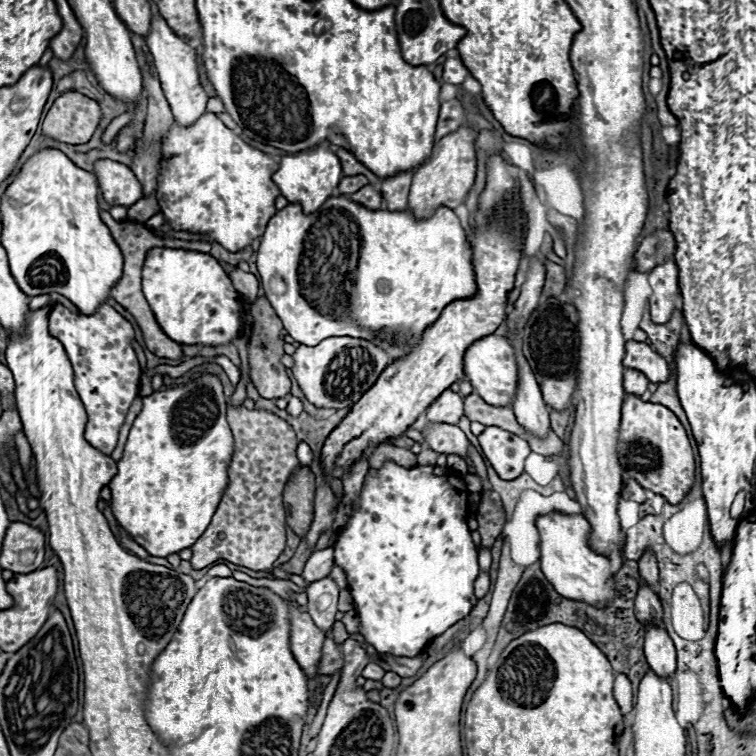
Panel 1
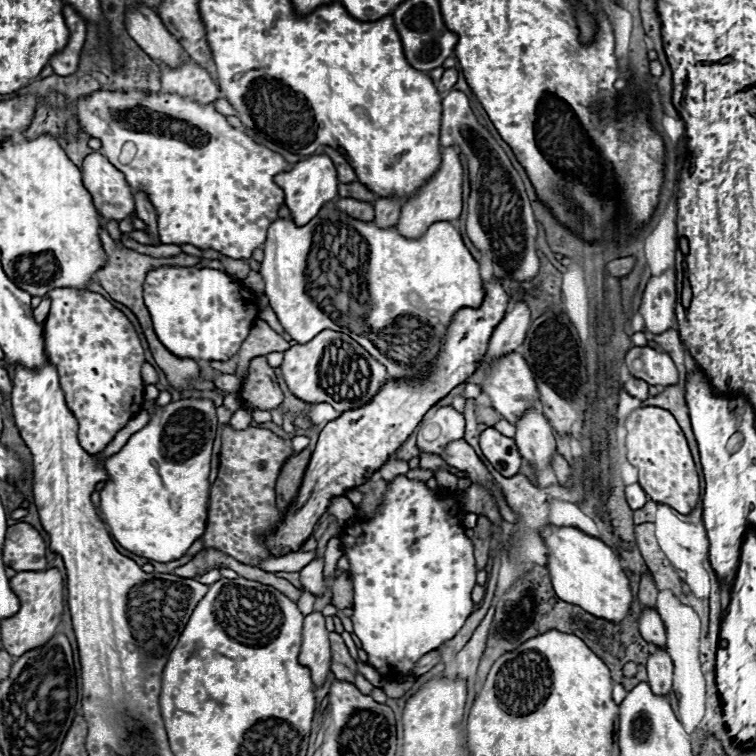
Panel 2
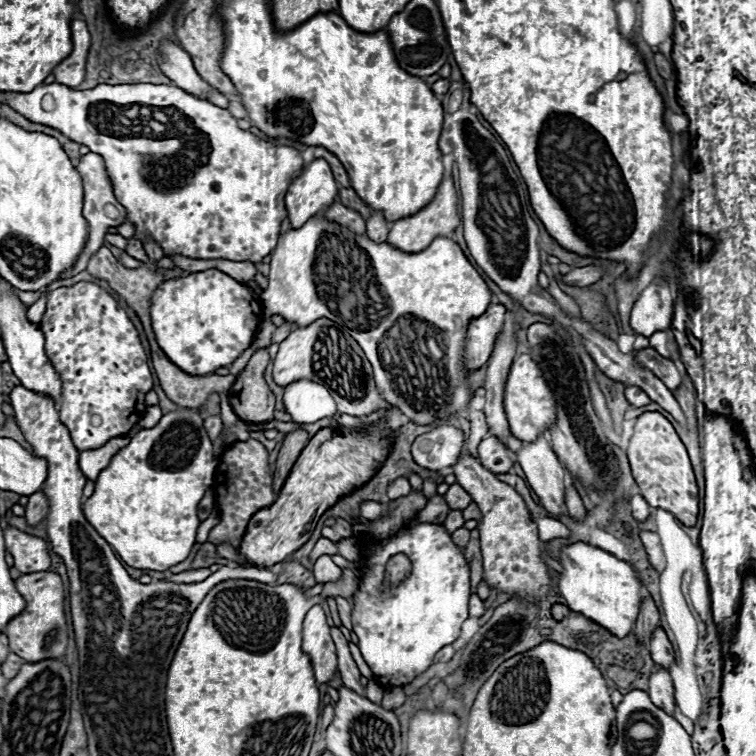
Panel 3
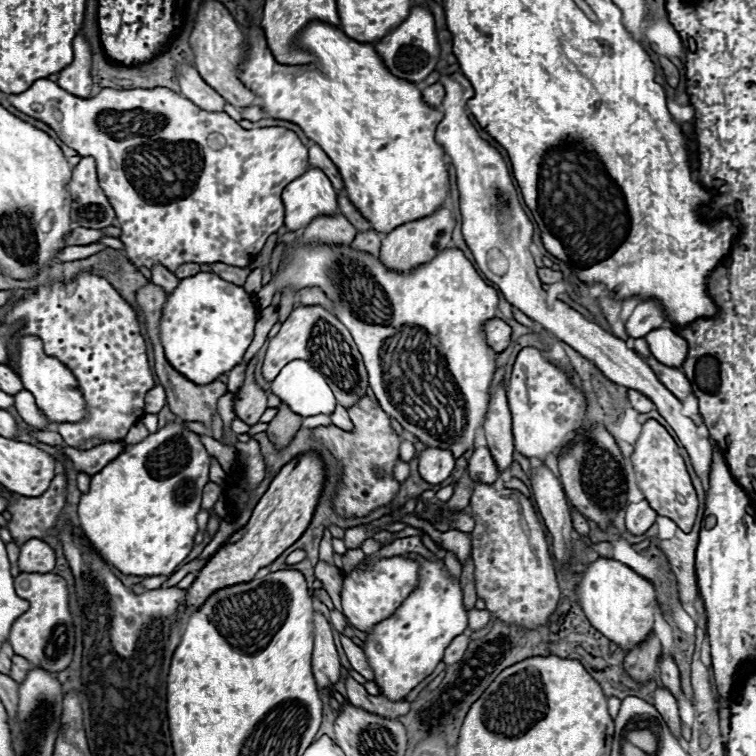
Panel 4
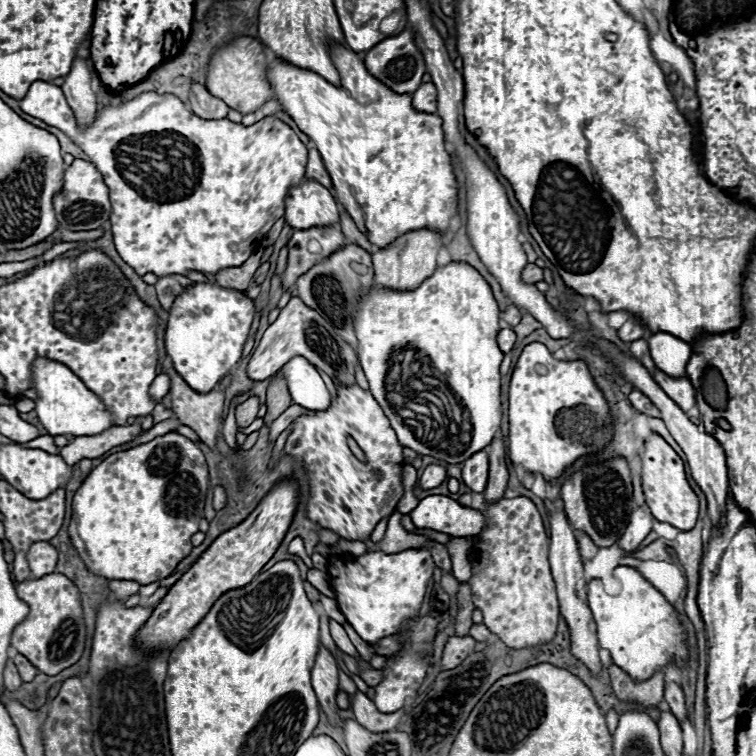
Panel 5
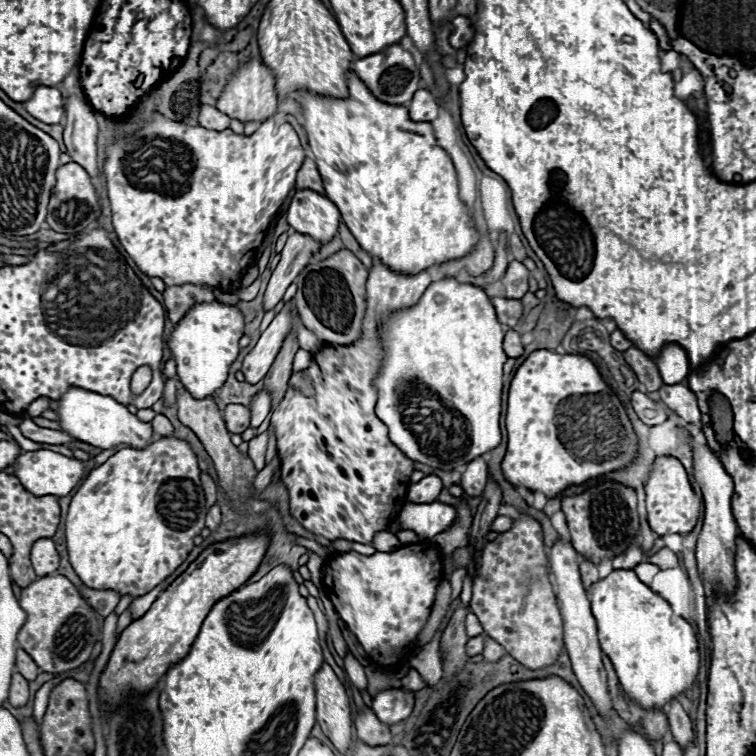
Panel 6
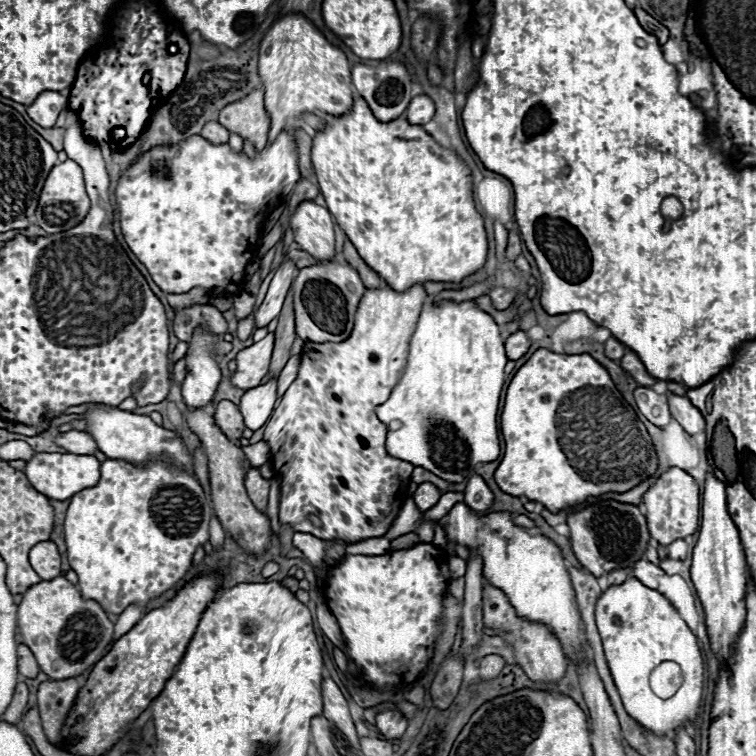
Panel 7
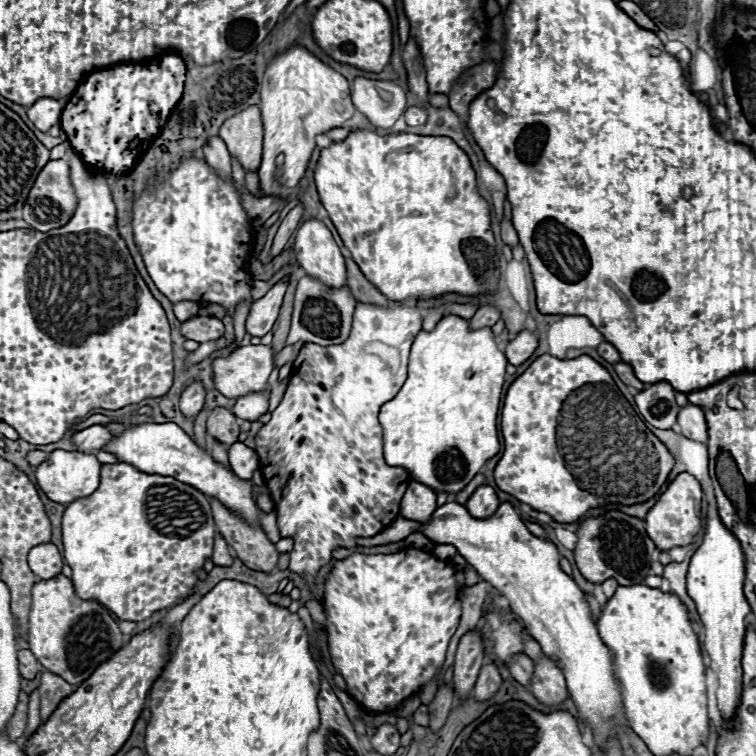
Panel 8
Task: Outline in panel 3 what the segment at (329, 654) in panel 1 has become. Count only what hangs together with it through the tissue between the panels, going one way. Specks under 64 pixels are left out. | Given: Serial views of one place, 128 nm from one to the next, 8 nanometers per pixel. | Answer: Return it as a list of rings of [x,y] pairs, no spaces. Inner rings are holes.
[[[332,626],[332,638],[334,638],[334,644],[338,648],[338,672],[340,672],[340,678],[342,678],[344,686],[354,690],[356,694],[364,696],[364,688],[360,684],[360,672],[358,672],[358,668],[356,668],[352,656],[350,656],[346,638],[342,636],[342,632],[336,626]]]

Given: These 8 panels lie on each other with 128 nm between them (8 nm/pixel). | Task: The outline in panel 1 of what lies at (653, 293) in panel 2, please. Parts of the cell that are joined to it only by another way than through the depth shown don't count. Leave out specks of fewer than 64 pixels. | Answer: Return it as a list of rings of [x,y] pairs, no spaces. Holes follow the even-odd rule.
[[[674,262],[656,266],[648,274],[652,294],[650,294],[650,314],[654,324],[666,324],[674,312],[674,296],[678,294],[678,268]]]

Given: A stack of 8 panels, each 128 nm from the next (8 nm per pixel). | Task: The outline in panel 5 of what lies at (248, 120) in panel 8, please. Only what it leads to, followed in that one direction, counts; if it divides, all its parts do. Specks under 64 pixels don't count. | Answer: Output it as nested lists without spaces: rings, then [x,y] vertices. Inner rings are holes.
[[[238,38],[230,42],[228,46],[220,48],[212,56],[206,88],[210,90],[212,96],[220,98],[222,102],[238,110],[240,114],[250,114],[250,112],[256,112],[262,104],[266,104],[274,96],[272,84],[268,82],[266,74],[268,74],[268,60],[266,60],[262,44],[254,38]]]

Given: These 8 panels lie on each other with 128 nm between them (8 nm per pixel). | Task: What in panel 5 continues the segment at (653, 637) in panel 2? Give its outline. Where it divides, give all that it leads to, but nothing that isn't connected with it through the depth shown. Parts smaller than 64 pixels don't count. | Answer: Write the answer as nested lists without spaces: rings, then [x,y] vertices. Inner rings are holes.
[[[672,682],[672,684],[668,684],[668,688],[664,690],[664,700],[666,700],[666,704],[668,704],[670,712],[674,714],[674,718],[682,724],[682,722],[684,722],[684,718],[686,718],[684,694],[682,694],[682,690],[680,690],[674,682]]]

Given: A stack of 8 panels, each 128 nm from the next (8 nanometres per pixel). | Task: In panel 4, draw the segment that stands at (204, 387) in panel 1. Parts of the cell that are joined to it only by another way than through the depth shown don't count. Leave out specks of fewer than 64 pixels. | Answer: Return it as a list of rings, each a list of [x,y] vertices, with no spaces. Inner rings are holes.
[[[170,422],[150,434],[130,450],[120,452],[98,474],[92,476],[90,490],[80,496],[78,520],[92,548],[102,560],[122,574],[130,576],[170,576],[174,568],[188,556],[198,532],[196,514],[200,512],[202,488],[208,480],[210,454],[202,446],[198,434],[186,430],[182,422]]]

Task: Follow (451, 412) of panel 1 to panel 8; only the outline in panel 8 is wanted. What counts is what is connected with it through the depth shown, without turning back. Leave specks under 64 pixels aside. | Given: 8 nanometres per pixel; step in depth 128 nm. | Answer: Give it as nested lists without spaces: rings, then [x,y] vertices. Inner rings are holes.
[[[410,482],[406,496],[400,502],[400,516],[406,520],[430,520],[430,512],[436,510],[436,492],[424,484]]]

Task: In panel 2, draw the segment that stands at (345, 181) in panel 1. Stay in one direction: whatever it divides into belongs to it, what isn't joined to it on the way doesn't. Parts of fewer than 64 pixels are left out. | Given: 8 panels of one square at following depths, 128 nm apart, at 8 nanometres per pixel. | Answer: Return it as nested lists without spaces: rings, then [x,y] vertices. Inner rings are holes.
[[[352,182],[352,184],[338,184],[338,196],[340,198],[354,198],[354,200],[362,200],[362,202],[370,202],[374,204],[376,196],[366,190],[360,182]]]

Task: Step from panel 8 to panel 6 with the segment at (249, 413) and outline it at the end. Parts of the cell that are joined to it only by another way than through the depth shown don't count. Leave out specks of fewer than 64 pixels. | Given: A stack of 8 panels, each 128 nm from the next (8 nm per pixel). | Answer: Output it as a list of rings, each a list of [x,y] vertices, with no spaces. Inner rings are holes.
[[[260,390],[252,398],[252,402],[248,406],[250,408],[250,426],[252,428],[258,428],[264,422],[264,418],[270,414],[270,404],[272,404],[272,396],[270,396],[268,390]]]

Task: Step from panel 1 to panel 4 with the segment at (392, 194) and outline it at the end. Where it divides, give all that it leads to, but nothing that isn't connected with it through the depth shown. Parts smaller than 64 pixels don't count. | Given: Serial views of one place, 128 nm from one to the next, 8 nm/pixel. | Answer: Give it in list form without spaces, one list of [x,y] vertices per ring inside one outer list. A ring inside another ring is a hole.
[[[368,230],[368,232],[356,234],[356,238],[354,238],[354,242],[350,244],[350,248],[352,248],[352,250],[358,250],[358,252],[366,252],[366,254],[370,254],[370,256],[378,256],[380,240],[382,240],[380,234],[376,234],[374,230]]]

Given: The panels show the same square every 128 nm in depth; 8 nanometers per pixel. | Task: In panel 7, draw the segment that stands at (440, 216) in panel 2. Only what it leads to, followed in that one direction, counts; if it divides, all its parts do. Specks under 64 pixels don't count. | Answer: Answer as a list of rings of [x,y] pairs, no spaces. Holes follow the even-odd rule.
[[[424,286],[394,292],[392,288],[366,290],[358,310],[356,328],[342,344],[316,344],[306,342],[302,348],[298,378],[274,408],[264,426],[264,442],[270,448],[270,462],[274,474],[280,478],[280,522],[296,528],[296,532],[312,534],[320,540],[346,540],[360,542],[378,538],[388,532],[396,520],[406,494],[408,480],[414,470],[404,460],[394,460],[386,454],[386,426],[376,418],[376,408],[386,402],[392,388],[400,382],[406,368],[408,344],[416,330],[418,316],[426,302]],[[306,516],[306,524],[296,524]],[[308,516],[320,518],[320,528],[308,522]]]

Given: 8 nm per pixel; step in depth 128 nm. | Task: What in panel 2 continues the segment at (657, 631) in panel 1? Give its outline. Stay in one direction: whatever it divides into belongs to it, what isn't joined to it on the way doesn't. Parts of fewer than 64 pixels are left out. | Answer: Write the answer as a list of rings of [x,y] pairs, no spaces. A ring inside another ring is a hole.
[[[656,648],[648,660],[648,684],[656,696],[668,696],[672,690],[672,660],[666,650]]]

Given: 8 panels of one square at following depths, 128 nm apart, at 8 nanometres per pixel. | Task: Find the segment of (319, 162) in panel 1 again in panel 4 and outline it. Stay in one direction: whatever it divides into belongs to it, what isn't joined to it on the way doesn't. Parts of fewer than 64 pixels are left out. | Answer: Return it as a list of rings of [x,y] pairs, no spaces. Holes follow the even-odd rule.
[[[310,168],[292,180],[282,192],[282,202],[288,230],[304,228],[318,216],[334,216],[338,212],[336,192],[326,174],[318,168]]]

